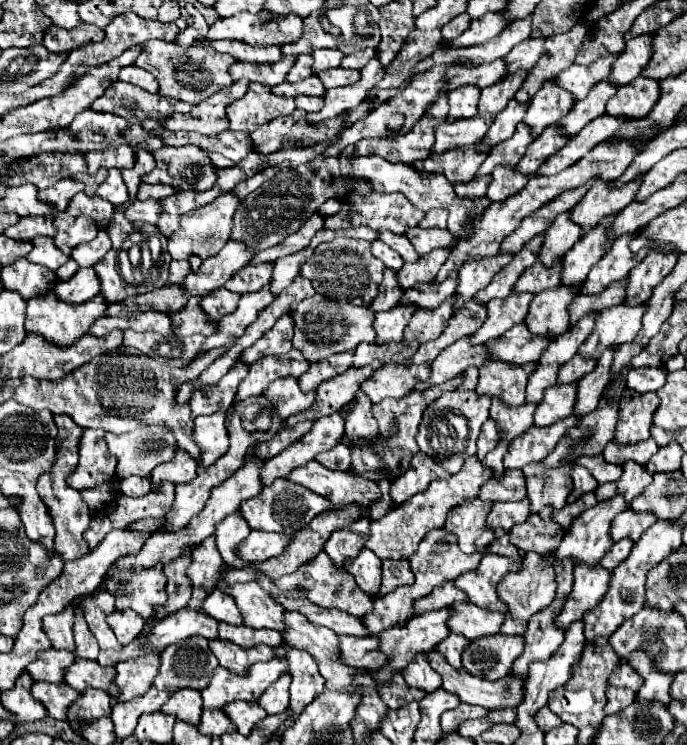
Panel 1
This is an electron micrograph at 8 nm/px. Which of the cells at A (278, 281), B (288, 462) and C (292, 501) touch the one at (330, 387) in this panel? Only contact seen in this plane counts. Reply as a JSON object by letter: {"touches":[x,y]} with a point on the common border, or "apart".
{"A":"apart","B":{"touches":[325,416]},"C":"apart"}

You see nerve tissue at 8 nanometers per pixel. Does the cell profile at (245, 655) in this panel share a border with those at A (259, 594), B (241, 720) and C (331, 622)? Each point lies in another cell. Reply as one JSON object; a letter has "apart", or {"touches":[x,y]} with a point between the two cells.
{"A":"apart","B":"apart","C":"apart"}

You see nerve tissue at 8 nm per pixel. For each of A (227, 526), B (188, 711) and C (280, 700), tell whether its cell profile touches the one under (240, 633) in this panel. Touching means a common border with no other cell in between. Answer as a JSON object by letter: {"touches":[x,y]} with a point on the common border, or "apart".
{"A":"apart","B":"apart","C":"apart"}

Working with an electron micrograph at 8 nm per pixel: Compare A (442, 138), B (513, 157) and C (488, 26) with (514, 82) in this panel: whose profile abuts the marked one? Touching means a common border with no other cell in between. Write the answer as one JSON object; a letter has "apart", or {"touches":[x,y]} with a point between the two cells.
{"A":{"touches":[485,113]},"B":"apart","C":"apart"}

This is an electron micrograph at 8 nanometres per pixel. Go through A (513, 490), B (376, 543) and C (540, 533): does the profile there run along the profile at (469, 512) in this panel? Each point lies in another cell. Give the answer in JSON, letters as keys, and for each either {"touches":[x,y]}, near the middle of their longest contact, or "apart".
{"A":{"touches":[485,500]},"B":{"touches":[457,505]},"C":"apart"}

